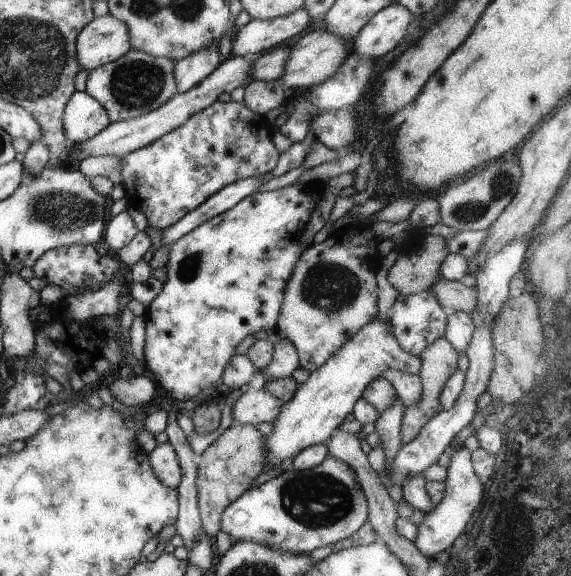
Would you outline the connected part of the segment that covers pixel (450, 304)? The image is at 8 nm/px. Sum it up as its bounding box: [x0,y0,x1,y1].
[429,277,477,313]

